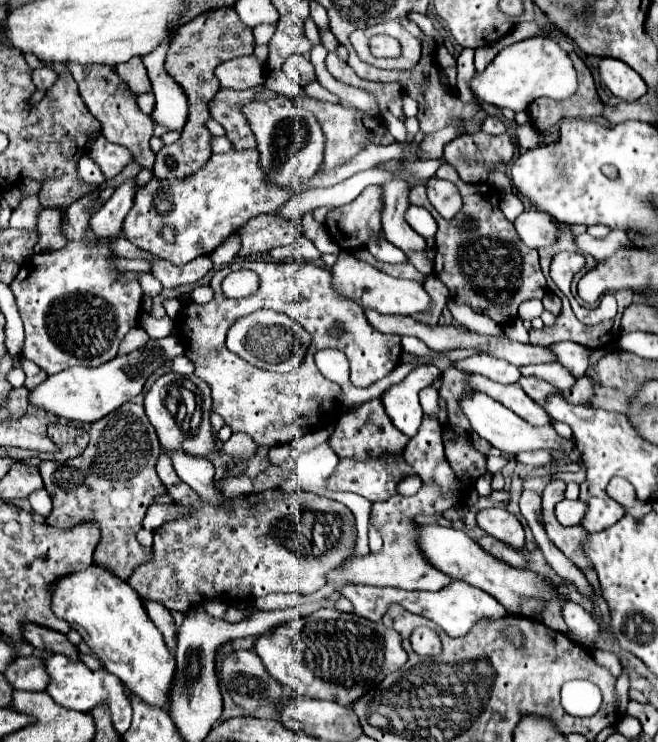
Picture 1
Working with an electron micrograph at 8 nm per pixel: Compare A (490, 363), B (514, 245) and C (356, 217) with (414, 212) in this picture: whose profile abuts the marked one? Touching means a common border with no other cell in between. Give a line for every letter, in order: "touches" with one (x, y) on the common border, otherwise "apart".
A: apart
B: touches (430, 214)
C: apart

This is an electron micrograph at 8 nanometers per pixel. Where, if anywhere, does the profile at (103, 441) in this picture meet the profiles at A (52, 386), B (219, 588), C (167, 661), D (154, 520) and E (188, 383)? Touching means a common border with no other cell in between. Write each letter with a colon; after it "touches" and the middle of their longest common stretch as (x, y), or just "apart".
A: touches (105, 415)
B: touches (158, 476)
C: touches (109, 572)
D: touches (145, 514)
E: touches (152, 425)

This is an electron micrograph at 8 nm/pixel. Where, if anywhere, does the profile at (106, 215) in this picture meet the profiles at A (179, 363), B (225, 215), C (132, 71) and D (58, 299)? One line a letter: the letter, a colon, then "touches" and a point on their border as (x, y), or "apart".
A: apart
B: touches (127, 213)
C: apart
D: touches (94, 234)

